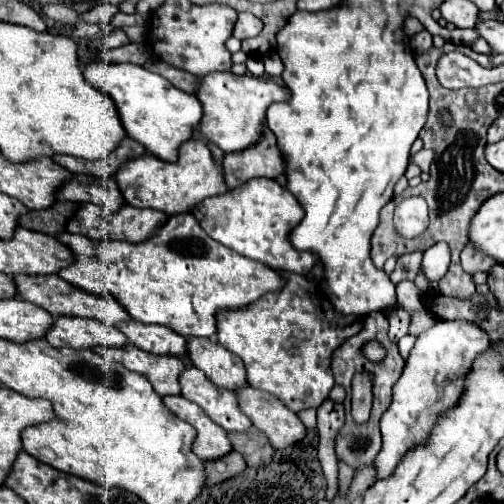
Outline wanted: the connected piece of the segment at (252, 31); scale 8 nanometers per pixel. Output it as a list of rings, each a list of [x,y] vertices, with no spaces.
[[[242,12],[236,20],[236,26],[234,26],[234,36],[238,40],[246,40],[246,38],[254,38],[258,36],[262,30],[262,20],[258,20],[254,14],[250,12]]]

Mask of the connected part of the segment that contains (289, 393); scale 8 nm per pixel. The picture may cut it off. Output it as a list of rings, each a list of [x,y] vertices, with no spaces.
[[[284,274],[286,288],[282,292],[266,294],[258,302],[252,302],[250,306],[242,310],[222,310],[218,318],[218,342],[228,348],[230,352],[238,354],[244,360],[246,372],[248,372],[248,382],[250,386],[270,392],[276,398],[280,398],[292,412],[300,412],[304,408],[318,408],[330,394],[334,386],[334,376],[332,376],[332,354],[336,348],[340,348],[350,336],[356,336],[362,326],[364,318],[360,316],[342,316],[334,310],[330,300],[324,300],[324,294],[308,282],[304,276],[298,274]]]

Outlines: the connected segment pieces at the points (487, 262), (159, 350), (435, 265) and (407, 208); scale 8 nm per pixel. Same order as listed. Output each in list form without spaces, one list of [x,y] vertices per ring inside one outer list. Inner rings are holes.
[[[468,242],[462,250],[462,268],[470,274],[478,272],[478,270],[490,270],[496,264],[496,260],[486,258],[486,254],[478,254],[478,250],[474,250],[474,242]]]
[[[130,320],[120,322],[118,330],[126,334],[130,344],[158,356],[184,356],[188,352],[188,338],[168,330],[166,326]]]
[[[438,242],[424,252],[422,268],[430,282],[438,282],[448,272],[448,266],[450,266],[450,248],[446,242]]]
[[[420,196],[402,200],[394,212],[394,226],[406,238],[414,238],[414,236],[422,234],[429,226],[427,203],[422,202]]]

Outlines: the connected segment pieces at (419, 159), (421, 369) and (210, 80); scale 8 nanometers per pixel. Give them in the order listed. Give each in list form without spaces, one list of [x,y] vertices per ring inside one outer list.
[[[424,148],[424,150],[420,150],[418,154],[414,154],[414,156],[412,156],[412,160],[420,166],[420,170],[422,170],[422,172],[428,172],[432,158],[434,158],[434,152],[432,152],[432,150],[426,150],[426,148]]]
[[[466,320],[454,322],[436,322],[430,330],[422,332],[416,338],[416,344],[410,352],[410,358],[404,366],[400,380],[394,384],[392,404],[388,406],[386,414],[382,414],[380,430],[382,430],[382,450],[374,460],[376,480],[390,478],[394,474],[402,454],[412,450],[414,446],[426,444],[430,430],[434,428],[436,420],[442,412],[448,412],[458,398],[462,396],[466,376],[472,370],[474,360],[490,348],[488,334]]]
[[[214,72],[202,78],[196,96],[204,106],[204,118],[196,130],[206,140],[214,142],[222,152],[240,152],[250,148],[262,138],[268,106],[274,102],[290,100],[290,90],[286,90],[286,86],[280,86],[262,77]]]

